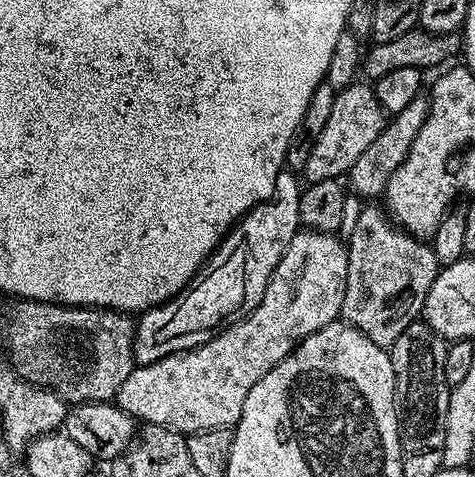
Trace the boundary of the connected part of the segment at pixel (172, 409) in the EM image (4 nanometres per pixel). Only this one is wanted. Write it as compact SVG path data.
M299 231L292 243L288 243L284 259L276 263L276 271L272 271L272 279L268 279L264 299L260 299L256 311L240 323L227 325L221 333L200 347L134 368L120 387L117 405L139 422L162 425L183 435L203 433L209 429L230 429L238 424L248 391L252 391L252 387L256 387L256 383L260 383L260 379L264 379L264 375L268 375L268 371L272 371L272 367L284 360L304 338L341 318L347 279L346 245L332 233Z

